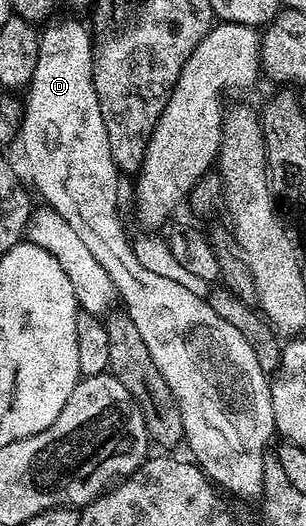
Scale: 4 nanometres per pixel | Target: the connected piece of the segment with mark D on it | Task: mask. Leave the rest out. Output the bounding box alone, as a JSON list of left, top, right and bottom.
[20,20,276,498]

